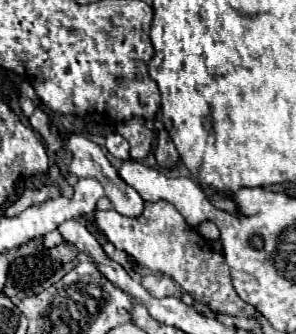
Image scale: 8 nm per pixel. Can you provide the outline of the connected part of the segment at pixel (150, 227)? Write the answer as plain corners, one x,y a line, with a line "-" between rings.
158,201
144,204
144,211
138,219
128,219
116,211
94,211
94,221
116,249
126,251
152,273
170,275
198,303
234,317
258,317
258,313
236,295
224,257
210,249
206,239
184,221
172,203

